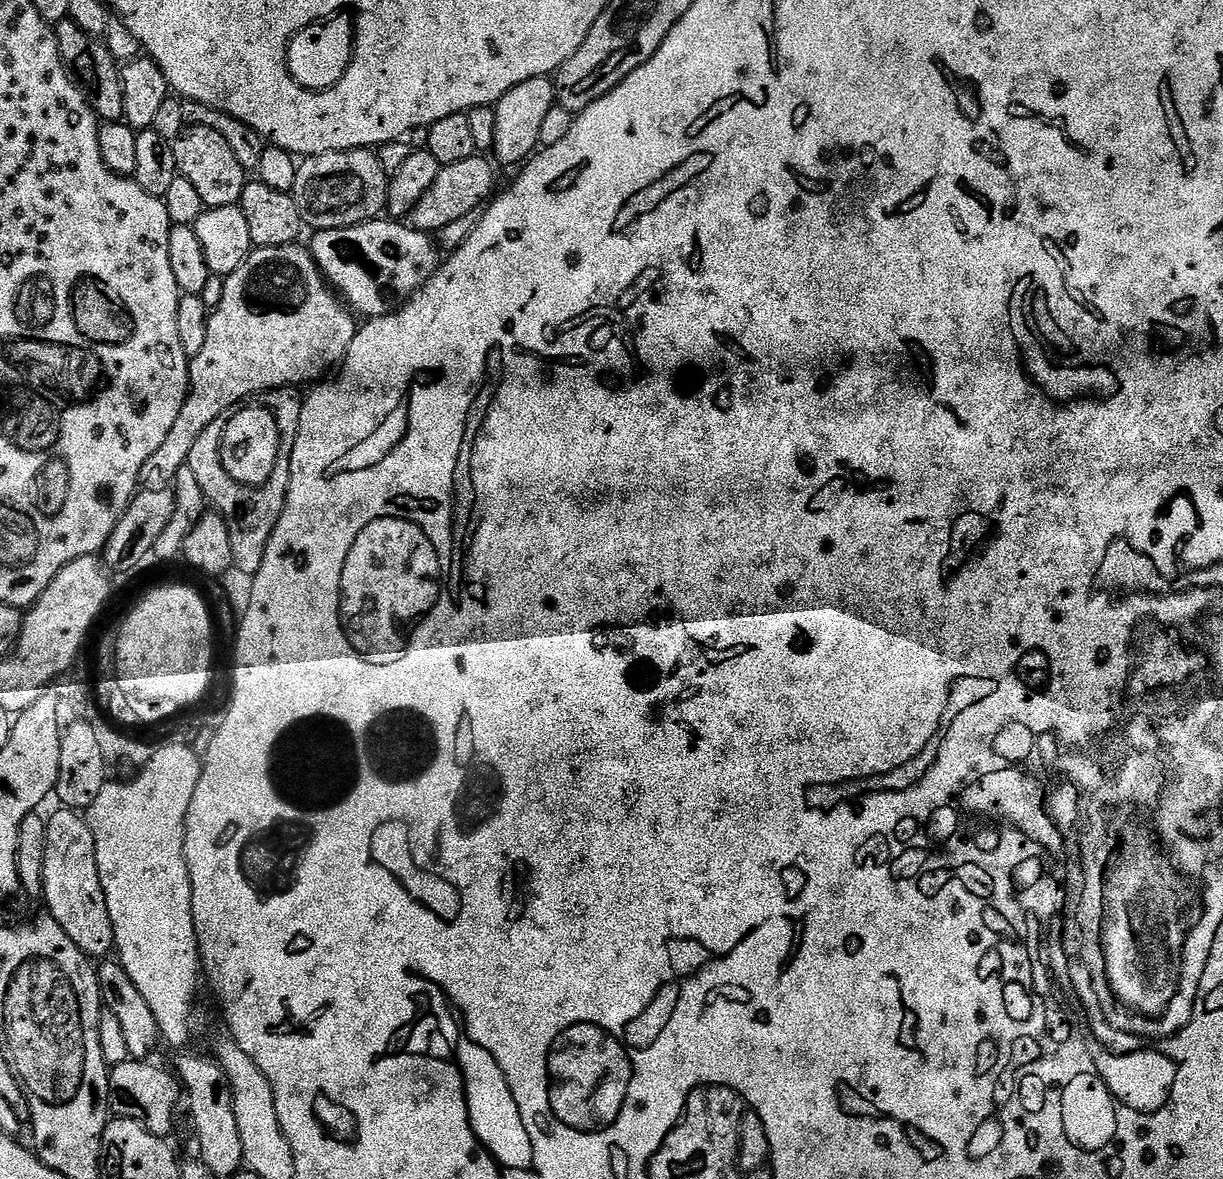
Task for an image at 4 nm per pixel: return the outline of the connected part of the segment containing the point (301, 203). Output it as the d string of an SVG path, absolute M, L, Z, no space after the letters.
M367 148L327 152L299 161L290 193L300 211L301 221L312 230L345 228L377 219L388 202L389 173L380 165L379 155Z

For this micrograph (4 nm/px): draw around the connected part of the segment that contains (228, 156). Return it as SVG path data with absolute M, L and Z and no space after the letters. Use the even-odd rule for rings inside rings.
M189 124L171 142L177 173L186 178L194 190L198 190L198 198L202 198L205 208L239 205L242 190L250 183L250 176L242 162L238 162L230 142L226 142L218 130L210 130L210 126Z

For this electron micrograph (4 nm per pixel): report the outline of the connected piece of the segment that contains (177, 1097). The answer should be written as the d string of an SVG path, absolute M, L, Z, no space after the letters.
M129 1060L111 1069L108 1082L110 1108L123 1120L138 1121L155 1137L167 1139L174 1126L178 1104L182 1102L182 1088L175 1075L170 1076L145 1061Z

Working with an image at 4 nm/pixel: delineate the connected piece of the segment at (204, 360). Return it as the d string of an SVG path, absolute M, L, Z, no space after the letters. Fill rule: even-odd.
M297 242L284 246L253 247L242 264L230 275L223 277L222 300L216 308L211 309L206 342L202 350L191 357L188 366L186 402L182 402L182 411L170 429L170 434L166 434L166 442L162 442L162 446L150 454L144 466L142 480L147 487L163 488L171 485L178 470L188 463L190 449L198 440L198 434L210 422L221 419L237 406L243 405L248 400L247 396L255 392L267 394L300 384L311 385L325 375L323 372L327 368L335 369L343 361L344 355L350 350L350 342L354 342L356 337L357 317L336 289L324 279L311 251L302 245Z

